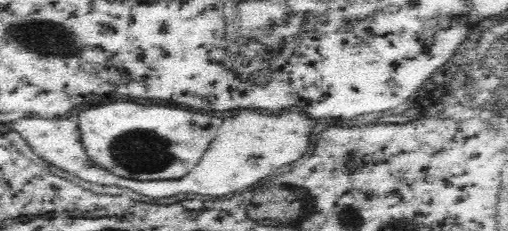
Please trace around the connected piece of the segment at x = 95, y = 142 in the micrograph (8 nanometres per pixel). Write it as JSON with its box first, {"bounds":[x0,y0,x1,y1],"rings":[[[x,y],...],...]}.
{"bounds":[76,102,220,180],"rings":[[[132,102],[102,104],[76,116],[80,142],[94,164],[130,180],[172,180],[182,178],[204,156],[218,128],[220,118],[194,114],[166,106],[138,106]]]}

